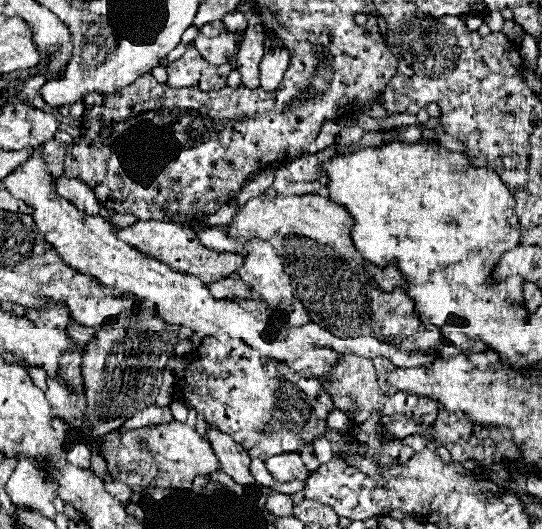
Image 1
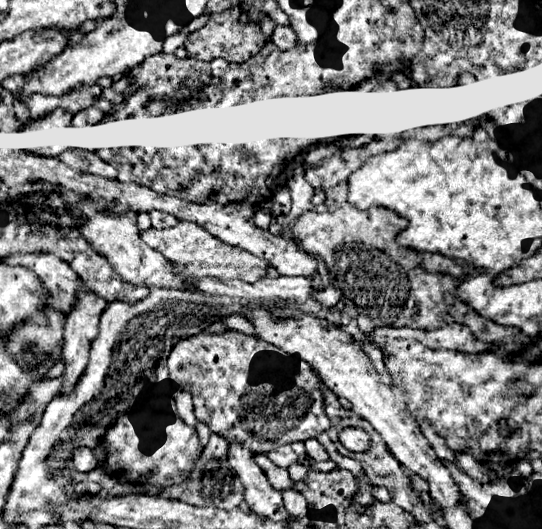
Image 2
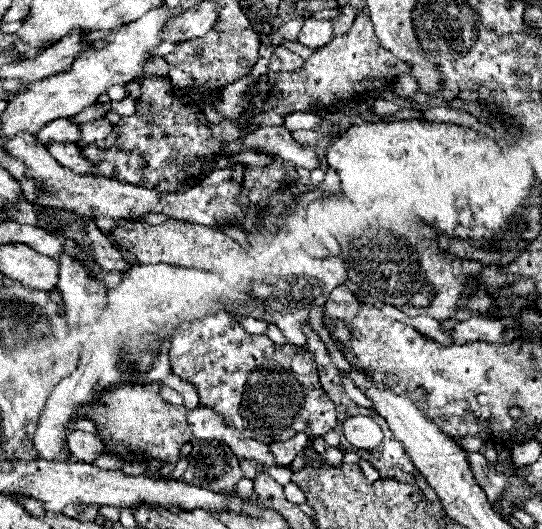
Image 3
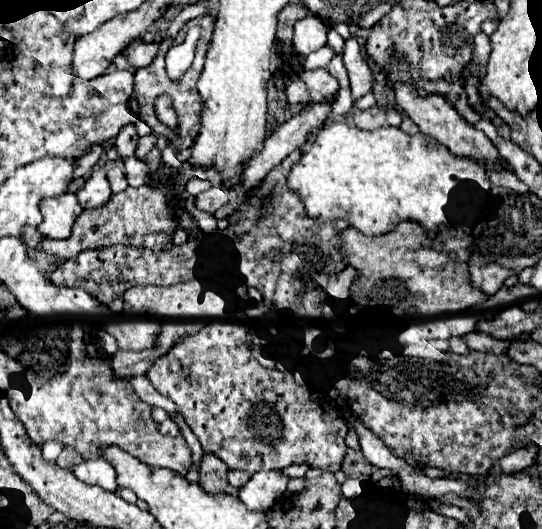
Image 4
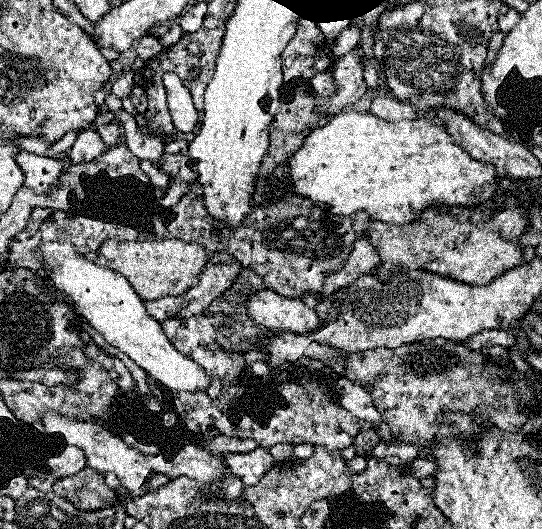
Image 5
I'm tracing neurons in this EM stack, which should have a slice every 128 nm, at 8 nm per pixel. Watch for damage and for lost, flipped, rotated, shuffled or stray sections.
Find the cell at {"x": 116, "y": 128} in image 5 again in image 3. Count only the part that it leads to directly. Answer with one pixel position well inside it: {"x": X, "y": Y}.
{"x": 92, "y": 132}

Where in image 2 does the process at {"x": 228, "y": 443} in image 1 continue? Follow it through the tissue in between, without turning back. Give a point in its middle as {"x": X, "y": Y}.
{"x": 268, "y": 503}

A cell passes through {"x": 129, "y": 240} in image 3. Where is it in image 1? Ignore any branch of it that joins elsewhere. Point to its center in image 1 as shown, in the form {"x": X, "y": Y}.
{"x": 175, "y": 246}

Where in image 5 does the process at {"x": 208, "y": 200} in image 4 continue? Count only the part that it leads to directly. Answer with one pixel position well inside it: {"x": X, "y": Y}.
{"x": 176, "y": 166}

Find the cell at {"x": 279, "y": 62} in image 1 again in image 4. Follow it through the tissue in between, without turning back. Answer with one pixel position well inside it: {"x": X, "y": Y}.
{"x": 311, "y": 34}

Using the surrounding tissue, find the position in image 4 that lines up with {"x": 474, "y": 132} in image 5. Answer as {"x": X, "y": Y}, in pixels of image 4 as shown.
{"x": 464, "y": 143}

